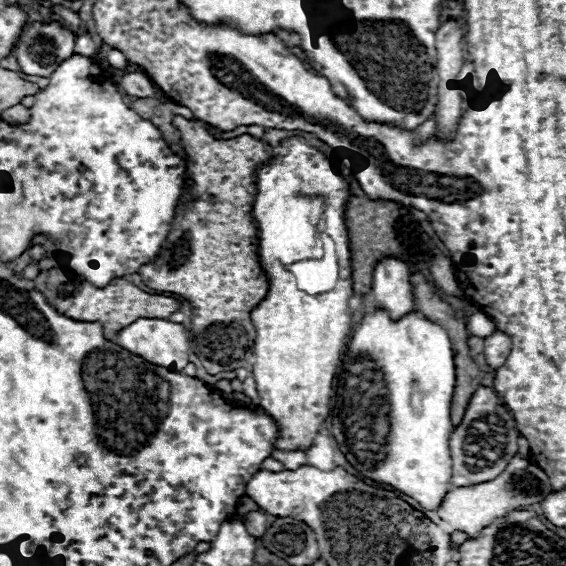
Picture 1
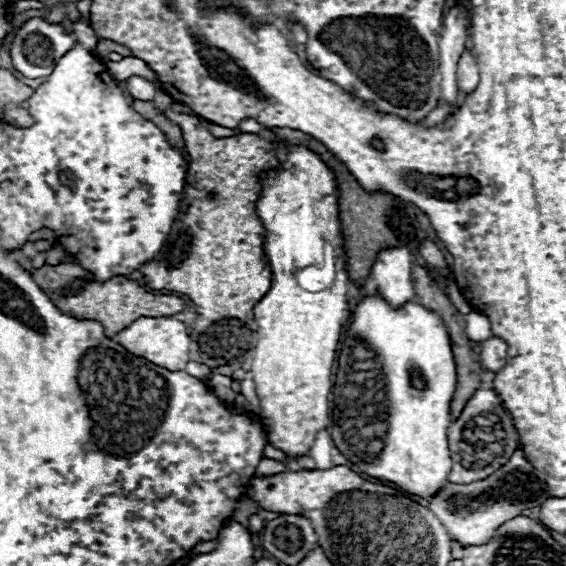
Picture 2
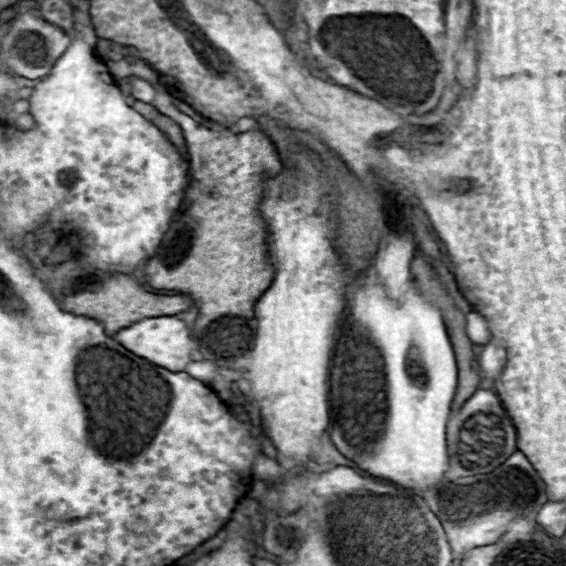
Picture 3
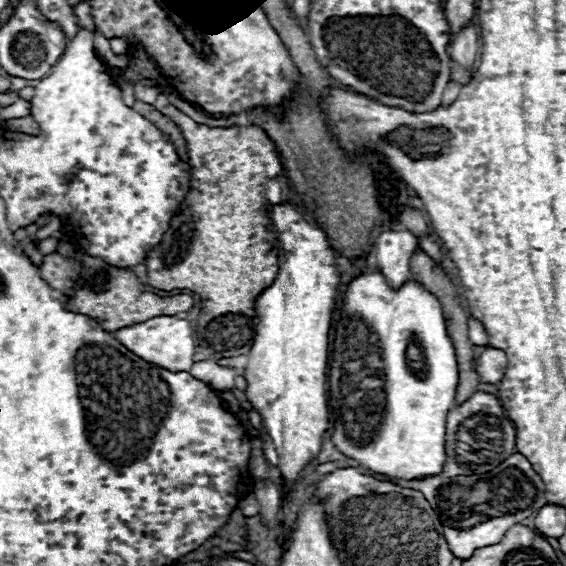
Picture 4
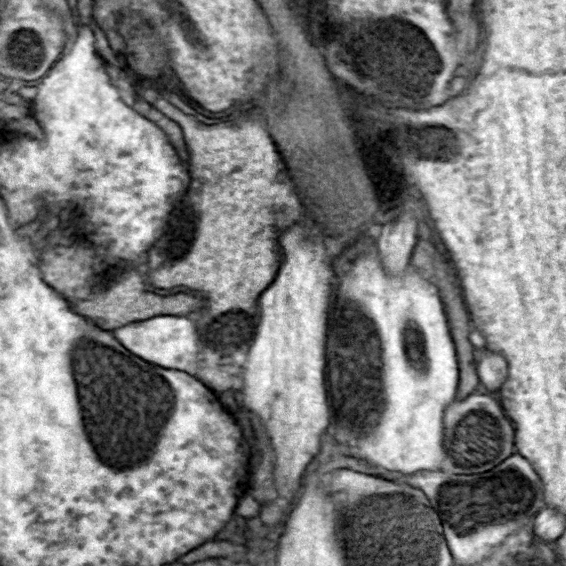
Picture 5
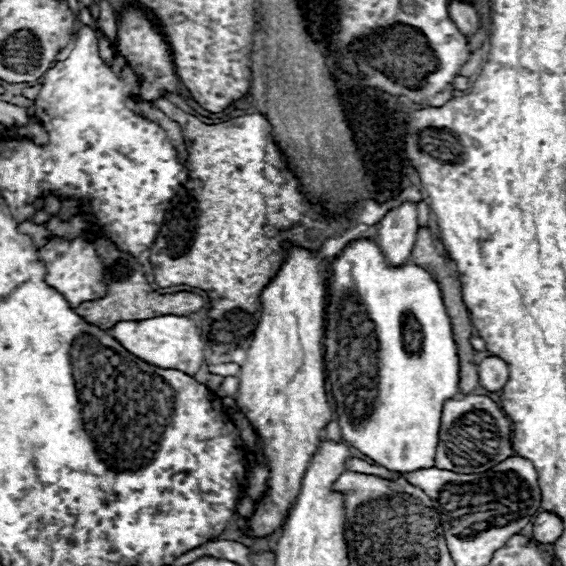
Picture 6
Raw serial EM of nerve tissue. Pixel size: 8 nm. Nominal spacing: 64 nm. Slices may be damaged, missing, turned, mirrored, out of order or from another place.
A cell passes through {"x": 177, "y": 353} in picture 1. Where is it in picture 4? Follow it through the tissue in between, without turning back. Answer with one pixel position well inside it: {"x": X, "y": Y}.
{"x": 167, "y": 341}

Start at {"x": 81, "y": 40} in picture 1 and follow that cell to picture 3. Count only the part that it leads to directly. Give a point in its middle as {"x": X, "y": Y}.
{"x": 82, "y": 24}

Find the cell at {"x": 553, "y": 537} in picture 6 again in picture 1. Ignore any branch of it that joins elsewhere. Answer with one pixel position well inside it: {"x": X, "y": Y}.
{"x": 562, "y": 508}

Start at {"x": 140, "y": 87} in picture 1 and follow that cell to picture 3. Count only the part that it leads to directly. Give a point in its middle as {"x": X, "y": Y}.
{"x": 141, "y": 90}

